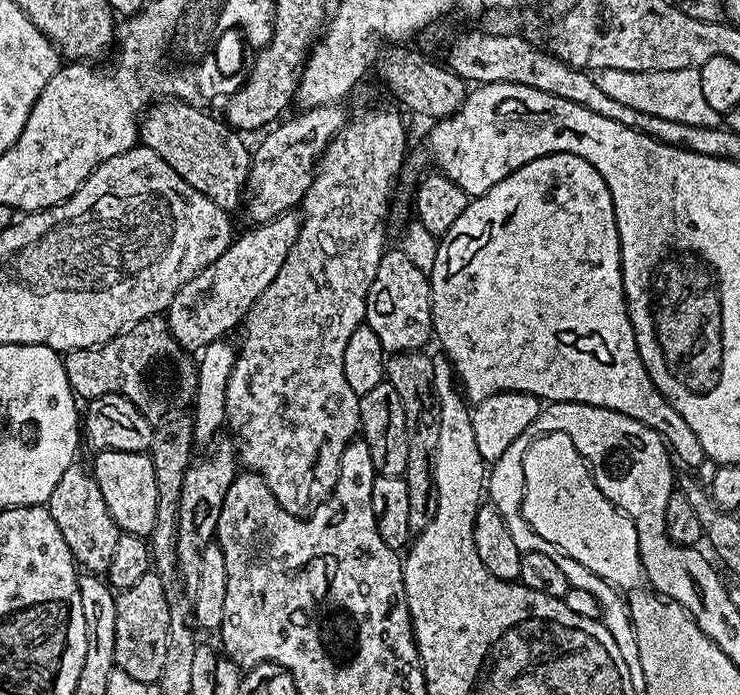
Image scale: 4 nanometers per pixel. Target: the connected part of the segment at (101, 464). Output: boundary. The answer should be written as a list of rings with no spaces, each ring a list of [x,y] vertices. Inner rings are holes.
[[[96,452],[94,458],[98,490],[102,490],[102,498],[106,498],[106,510],[110,510],[121,533],[151,537],[158,510],[158,482],[154,482],[151,455],[148,452]]]

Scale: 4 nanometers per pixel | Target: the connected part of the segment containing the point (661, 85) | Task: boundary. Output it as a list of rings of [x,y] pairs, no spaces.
[[[601,68],[595,73],[595,78],[598,86],[602,86],[602,91],[610,94],[614,102],[623,102],[626,106],[636,104],[636,110],[660,118],[677,120],[683,124],[707,128],[721,127],[722,114],[706,103],[706,98],[702,95],[702,78],[697,69],[631,72],[618,68]]]

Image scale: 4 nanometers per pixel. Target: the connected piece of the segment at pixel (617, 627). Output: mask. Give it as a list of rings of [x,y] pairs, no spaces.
[[[527,435],[514,438],[514,442],[510,442],[510,446],[507,447],[506,454],[502,454],[502,458],[494,461],[486,476],[487,499],[498,510],[498,514],[502,514],[502,518],[506,522],[506,530],[510,530],[514,543],[518,545],[521,554],[526,552],[547,554],[562,569],[562,574],[566,574],[569,589],[575,589],[578,592],[592,592],[600,606],[602,623],[606,626],[606,630],[610,630],[610,634],[614,634],[614,642],[618,642],[618,650],[622,650],[622,656],[636,656],[638,642],[636,641],[636,632],[632,628],[625,597],[598,574],[586,570],[586,566],[582,566],[582,562],[574,562],[574,558],[570,558],[558,546],[546,542],[546,538],[542,538],[542,534],[535,532],[530,526],[530,522],[526,522],[522,493],[524,490],[524,455],[529,443]]]

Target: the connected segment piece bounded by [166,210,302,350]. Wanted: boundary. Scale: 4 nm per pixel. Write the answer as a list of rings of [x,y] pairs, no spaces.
[[[291,210],[264,224],[249,227],[249,232],[244,232],[241,236],[239,233],[217,260],[207,264],[202,271],[194,274],[194,278],[186,281],[176,291],[166,309],[168,329],[174,339],[185,350],[193,350],[192,348],[201,350],[208,343],[227,337],[229,335],[227,332],[231,328],[239,329],[244,317],[262,294],[262,290],[266,290],[266,286],[270,286],[270,282],[274,282],[278,270],[282,270],[282,262],[286,262],[286,254],[290,254],[290,250],[296,245],[301,223],[301,217]]]

